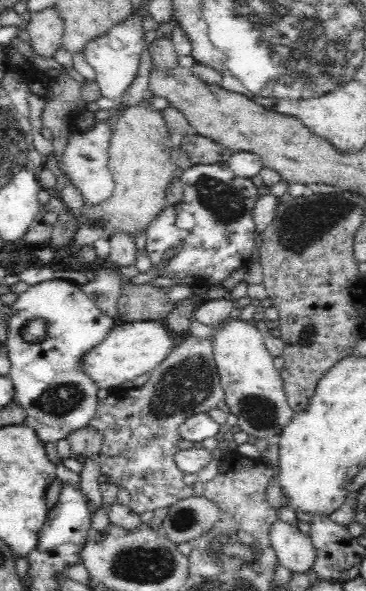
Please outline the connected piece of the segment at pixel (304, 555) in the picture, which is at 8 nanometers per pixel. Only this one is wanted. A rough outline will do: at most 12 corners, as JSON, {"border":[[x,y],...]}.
{"border":[[279,518],[269,527],[278,563],[307,571],[315,561],[308,534]]}

